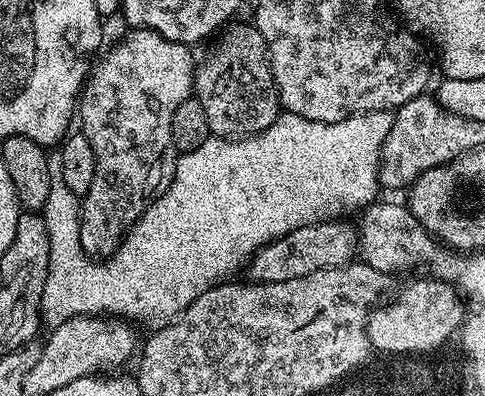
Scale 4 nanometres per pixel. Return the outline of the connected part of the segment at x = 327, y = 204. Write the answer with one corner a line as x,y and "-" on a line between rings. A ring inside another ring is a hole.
391,111
364,112
359,117
351,116
342,122
323,124
322,122
314,122
310,118
302,118
293,112
284,112
271,126
254,136
225,138
223,136
209,135
208,140
202,142
202,146
198,146
198,150
190,150
177,159
174,178
170,182
168,189
144,211
142,218
138,218
138,222
133,224
132,229
124,235
123,242
107,258
93,258
84,251
80,241
81,201
70,190
70,186
66,186
66,182
62,178
59,155
49,155
50,195
46,198
46,206
42,210
42,215
46,222
46,234
50,234
50,266
46,274
46,286
42,290
41,321
45,325
48,323
47,327
49,329
54,329
75,316
107,316
127,320
141,329
143,329
142,327
148,328
149,333
166,327
167,324
172,323
176,317
184,313
186,306
190,306
190,302
194,302
194,298
198,298
198,294
202,294
213,284
221,283
226,277
229,277
226,275
234,271
235,268
240,267
241,269
244,265
247,265
255,252
263,248
264,245
274,242
302,226
319,224
325,220
336,220
341,217
339,215
342,212
350,212
354,208
356,208
355,210
363,210
373,203
377,199
376,191
381,191
382,188
380,183
380,151
386,142
386,134
390,134
392,117
393,113
-
360,124
364,128
372,128
372,132
360,132

